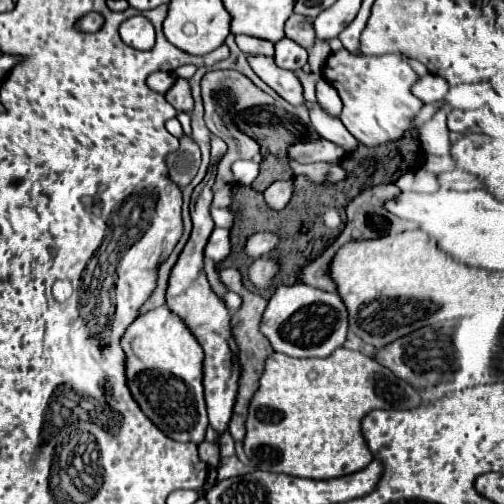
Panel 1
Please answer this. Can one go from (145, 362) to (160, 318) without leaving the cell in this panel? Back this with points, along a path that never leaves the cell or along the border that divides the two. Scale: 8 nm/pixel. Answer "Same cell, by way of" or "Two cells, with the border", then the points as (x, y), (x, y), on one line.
Same cell, by way of (157, 341)

